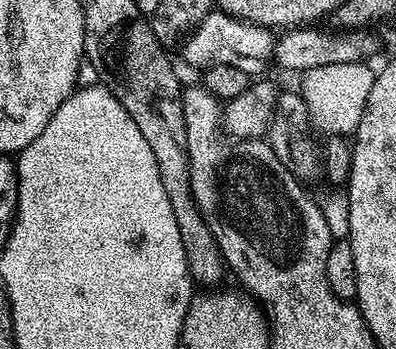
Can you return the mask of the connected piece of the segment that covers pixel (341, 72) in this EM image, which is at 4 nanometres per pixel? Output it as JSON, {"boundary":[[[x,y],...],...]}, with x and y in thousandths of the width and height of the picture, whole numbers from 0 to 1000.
{"boundary":[[[896,172],[894,178],[854,178],[843,189],[803,189],[765,209],[753,264],[768,278],[770,298],[785,321],[785,352],[798,355],[821,384],[874,372],[896,381],[914,350],[914,327],[924,315],[924,281],[934,281],[934,258],[949,232],[949,206],[937,181]]]}

